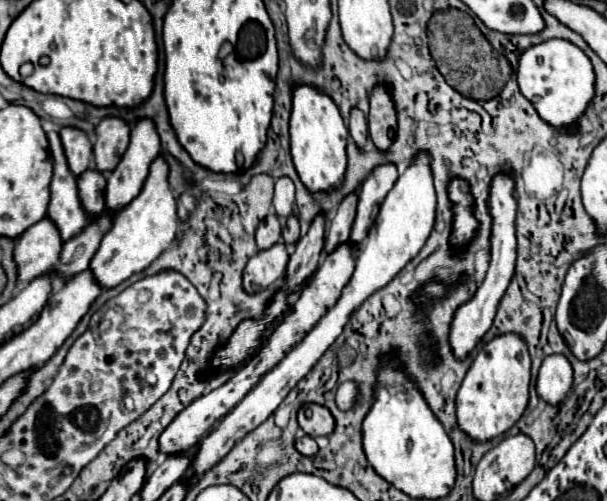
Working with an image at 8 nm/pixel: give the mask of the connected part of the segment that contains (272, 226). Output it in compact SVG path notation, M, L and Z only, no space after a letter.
M270 212L258 226L256 230L256 244L258 248L270 248L270 244L276 244L282 236L282 226L280 226L280 220L274 212Z

